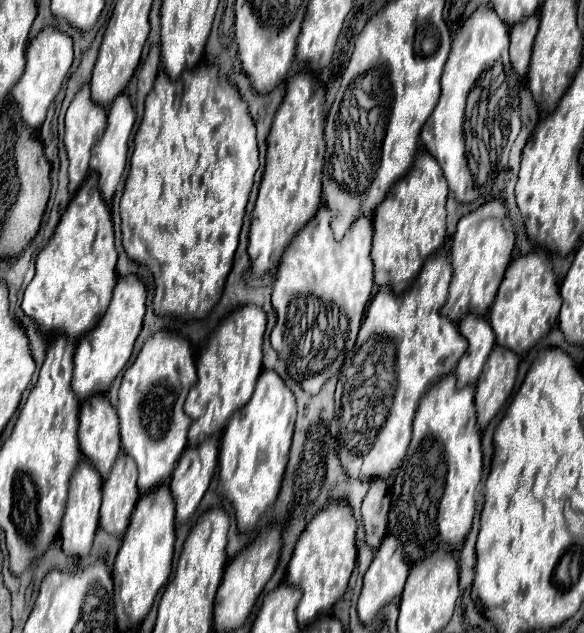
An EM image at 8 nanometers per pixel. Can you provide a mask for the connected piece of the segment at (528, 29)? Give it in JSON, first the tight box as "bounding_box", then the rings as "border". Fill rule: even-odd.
{"bounding_box":[510,16,538,76],"border":[[[530,16],[524,22],[518,22],[510,30],[510,60],[514,70],[524,76],[532,56],[532,42],[538,32],[538,16]]]}

